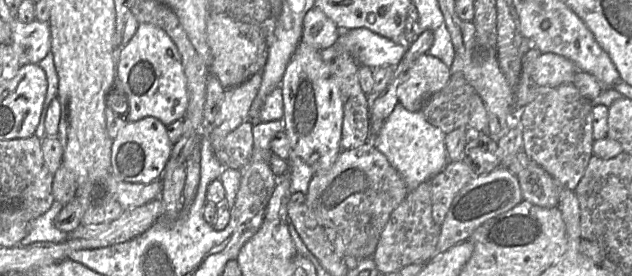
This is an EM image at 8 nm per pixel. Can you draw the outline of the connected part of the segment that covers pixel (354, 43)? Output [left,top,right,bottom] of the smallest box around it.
[320,28,409,68]

